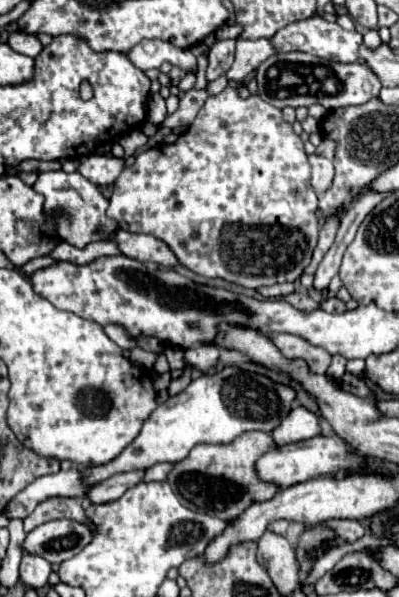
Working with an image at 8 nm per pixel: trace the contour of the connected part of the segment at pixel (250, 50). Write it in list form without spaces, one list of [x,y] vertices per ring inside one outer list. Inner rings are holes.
[[[237,39],[237,51],[235,51],[235,61],[231,69],[225,73],[227,79],[233,81],[243,81],[251,71],[255,71],[265,59],[269,59],[273,53],[273,45],[269,45],[269,39]]]

